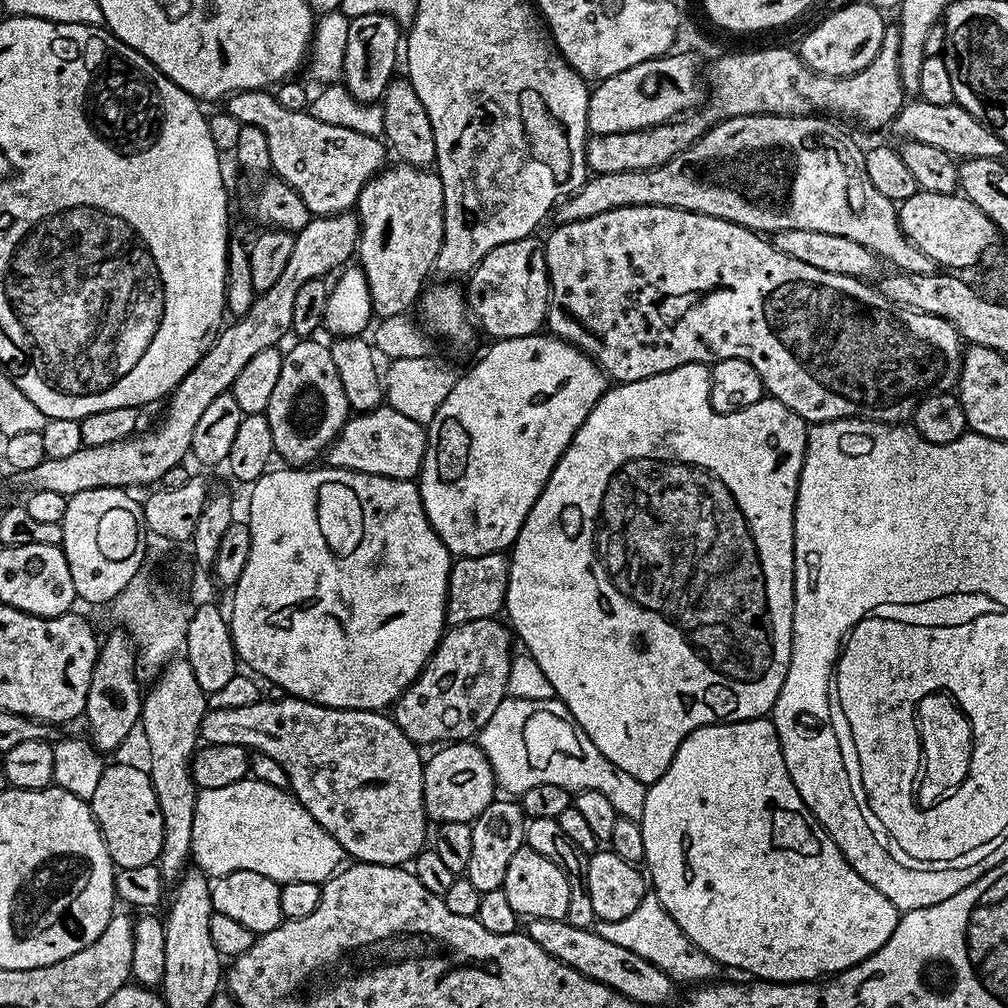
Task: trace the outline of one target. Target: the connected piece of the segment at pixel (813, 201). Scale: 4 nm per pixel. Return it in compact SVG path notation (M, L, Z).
M820 114L810 116L732 116L728 120L713 123L708 131L700 139L695 140L686 150L682 150L674 158L667 160L665 164L659 164L656 168L648 168L644 172L619 172L618 174L593 175L573 196L565 196L554 209L556 224L569 224L582 218L594 218L594 214L606 214L606 210L625 208L626 206L670 206L671 208L684 208L687 212L701 212L707 216L717 216L723 220L729 220L735 224L741 224L744 228L751 228L753 232L761 234L775 234L786 230L822 230L822 234L838 234L841 238L850 238L858 242L858 246L866 246L881 261L889 260L893 269L901 273L935 273L937 264L932 261L918 246L911 244L904 236L900 228L900 217L897 205L890 199L885 198L879 190L874 190L874 182L866 174L864 165L863 147L859 148L842 129L836 124L827 124L825 117Z

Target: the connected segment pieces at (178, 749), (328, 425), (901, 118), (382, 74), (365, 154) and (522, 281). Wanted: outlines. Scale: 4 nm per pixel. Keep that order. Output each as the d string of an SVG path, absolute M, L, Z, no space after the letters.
M176 658L165 665L158 680L143 695L140 730L144 732L148 748L146 770L151 778L162 811L163 846L158 867L161 881L173 885L184 874L189 863L196 805L196 784L192 780L191 761L200 739L200 724L208 711L208 694L198 685L187 659Z
M300 338L292 349L284 352L282 374L278 374L278 383L274 385L266 413L270 435L274 437L274 453L288 466L315 465L350 415L346 390L342 390L332 349L327 343L319 344L318 341L316 338Z
M916 98L914 102L905 103L904 108L896 115L894 129L904 140L926 142L926 146L938 146L946 150L953 158L1000 158L1003 157L1005 141L987 124L974 118L966 109L953 102L946 106L934 106L930 102Z
M386 13L363 14L350 19L342 84L357 101L379 101L393 79L399 52L401 55L402 28Z
M255 88L234 92L227 97L226 111L238 118L240 125L250 124L263 130L266 142L270 142L271 171L301 196L313 217L355 209L366 182L385 167L383 139L319 121L308 110L286 110L286 106L278 106L271 91Z
M535 235L494 246L467 277L466 303L471 319L496 340L535 336L548 318L548 271L544 245Z

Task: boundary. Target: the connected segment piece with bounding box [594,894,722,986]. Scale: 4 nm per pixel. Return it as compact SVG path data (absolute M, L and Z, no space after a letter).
M645 894L642 902L626 918L617 920L602 920L595 925L596 934L630 950L633 954L653 963L660 971L664 971L677 985L692 984L691 986L703 986L715 981L719 972L722 972L721 965L716 963L706 950L702 950L681 930L678 922L670 918L668 911L660 905L660 899L654 894Z

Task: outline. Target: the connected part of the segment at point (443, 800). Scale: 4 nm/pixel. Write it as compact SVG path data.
M448 742L437 747L424 765L424 806L429 821L436 824L466 822L471 824L490 806L498 785L486 754L476 742Z

